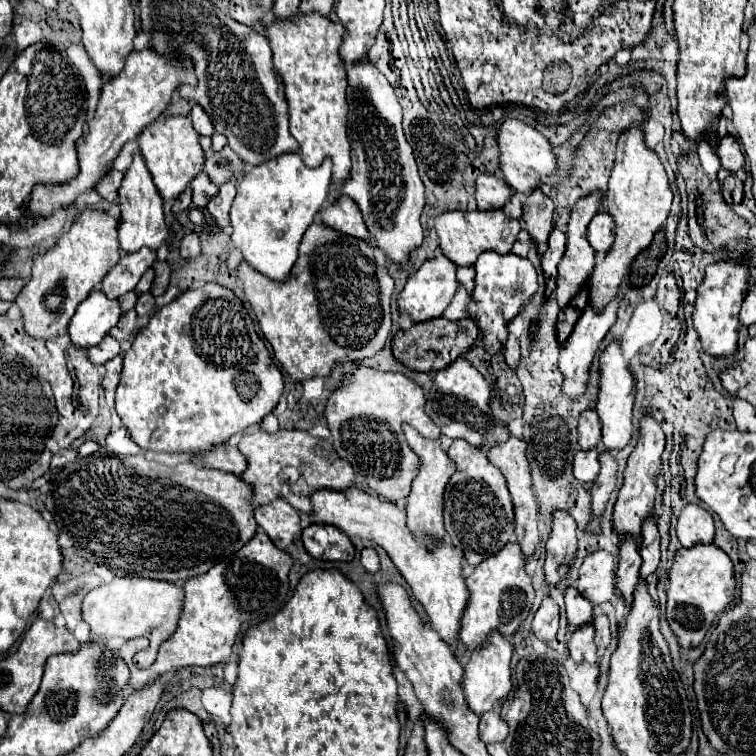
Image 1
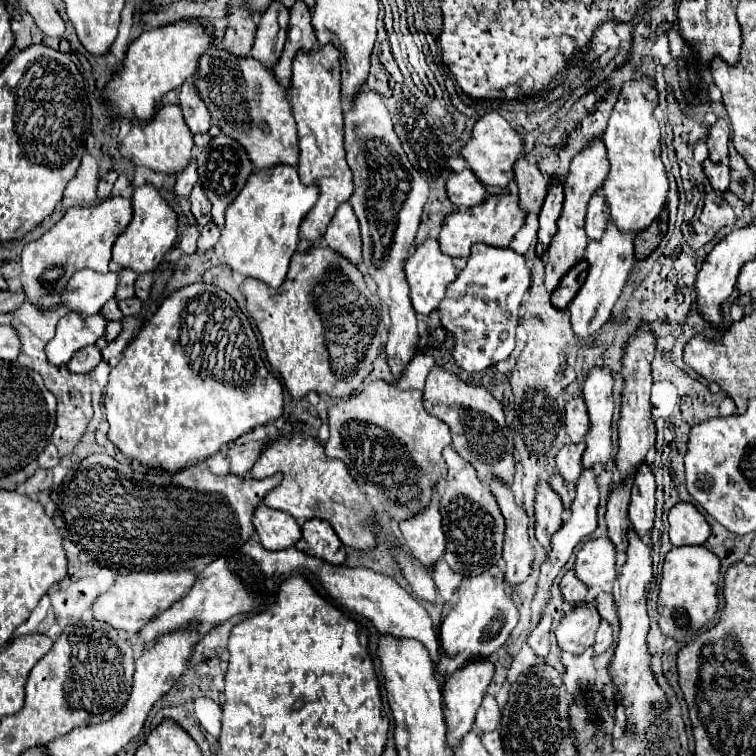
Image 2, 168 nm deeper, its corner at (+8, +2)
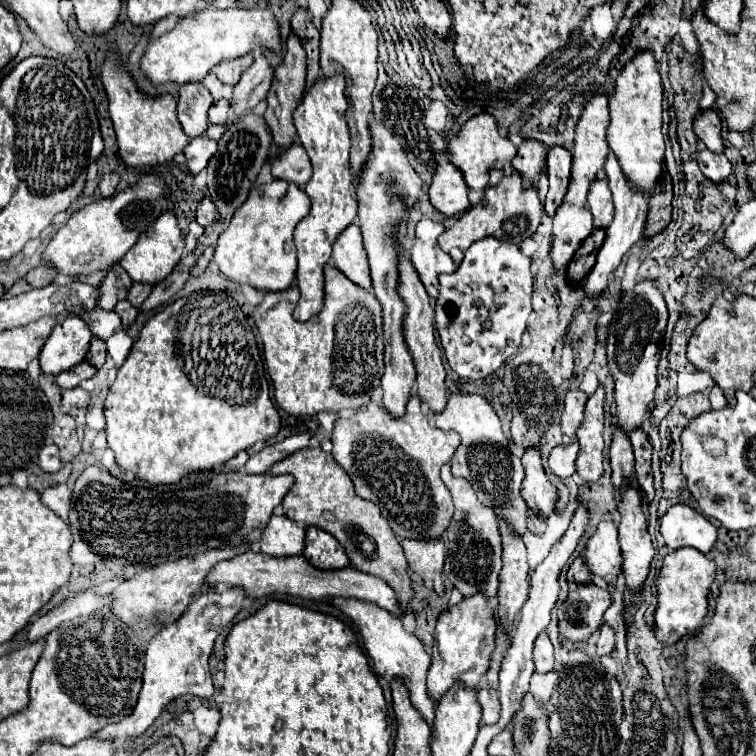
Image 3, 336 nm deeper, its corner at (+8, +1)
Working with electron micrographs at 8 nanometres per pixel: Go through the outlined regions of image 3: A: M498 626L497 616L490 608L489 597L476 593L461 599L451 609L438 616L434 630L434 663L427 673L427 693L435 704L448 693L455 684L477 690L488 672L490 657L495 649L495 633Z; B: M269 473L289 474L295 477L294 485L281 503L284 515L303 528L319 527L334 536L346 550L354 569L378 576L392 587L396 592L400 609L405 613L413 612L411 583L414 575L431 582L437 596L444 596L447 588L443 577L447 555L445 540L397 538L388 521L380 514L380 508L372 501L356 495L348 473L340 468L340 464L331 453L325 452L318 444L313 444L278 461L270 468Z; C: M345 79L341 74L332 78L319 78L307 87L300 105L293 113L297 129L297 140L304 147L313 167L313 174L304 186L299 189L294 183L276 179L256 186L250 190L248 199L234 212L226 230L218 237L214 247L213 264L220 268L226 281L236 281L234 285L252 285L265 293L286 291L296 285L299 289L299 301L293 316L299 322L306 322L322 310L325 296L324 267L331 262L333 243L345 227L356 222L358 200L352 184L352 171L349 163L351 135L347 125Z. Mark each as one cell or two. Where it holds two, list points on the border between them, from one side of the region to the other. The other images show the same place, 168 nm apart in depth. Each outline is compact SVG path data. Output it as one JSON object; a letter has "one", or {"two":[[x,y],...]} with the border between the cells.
{"A":"one","B":{"two":[[400,540],[407,569],[412,576]]},"C":{"two":[[304,190],[309,199],[310,208],[295,225],[292,232],[297,260],[295,284]]}}

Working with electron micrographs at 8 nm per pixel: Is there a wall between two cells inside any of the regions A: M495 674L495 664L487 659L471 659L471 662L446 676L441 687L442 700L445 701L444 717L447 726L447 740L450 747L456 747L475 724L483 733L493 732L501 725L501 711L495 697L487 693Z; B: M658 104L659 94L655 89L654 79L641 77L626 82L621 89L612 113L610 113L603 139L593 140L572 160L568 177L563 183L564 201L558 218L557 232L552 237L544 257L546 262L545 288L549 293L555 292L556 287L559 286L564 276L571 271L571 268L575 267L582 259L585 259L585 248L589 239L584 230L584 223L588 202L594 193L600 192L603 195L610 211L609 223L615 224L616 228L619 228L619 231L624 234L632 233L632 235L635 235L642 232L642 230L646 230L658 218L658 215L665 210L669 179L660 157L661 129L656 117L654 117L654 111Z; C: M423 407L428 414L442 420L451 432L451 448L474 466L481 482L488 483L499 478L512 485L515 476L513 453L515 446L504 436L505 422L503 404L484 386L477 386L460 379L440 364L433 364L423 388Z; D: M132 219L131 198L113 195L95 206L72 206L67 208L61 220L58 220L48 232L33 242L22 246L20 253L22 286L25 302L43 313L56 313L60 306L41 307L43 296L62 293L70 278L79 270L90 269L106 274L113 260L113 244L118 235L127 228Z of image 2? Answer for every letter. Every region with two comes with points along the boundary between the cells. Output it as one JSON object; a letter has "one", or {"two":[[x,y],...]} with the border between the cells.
{"A":{"two":[[487,693],[477,708],[474,717],[475,723]]},"B":{"two":[[603,139],[602,142],[605,147],[609,167],[605,179],[600,186],[600,191]]},"C":"one","D":"one"}

